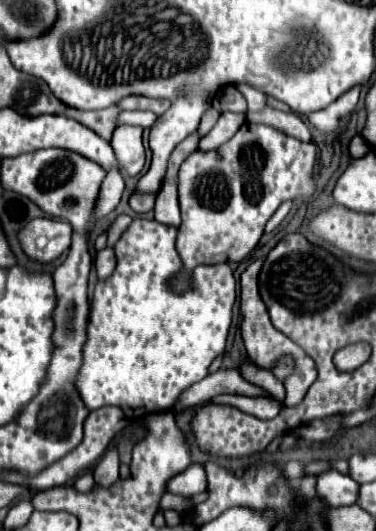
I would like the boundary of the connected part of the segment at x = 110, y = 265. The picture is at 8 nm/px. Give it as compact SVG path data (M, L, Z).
M103 249L97 253L97 259L95 259L95 267L97 267L97 277L99 281L107 279L113 271L115 271L115 253L113 249Z

